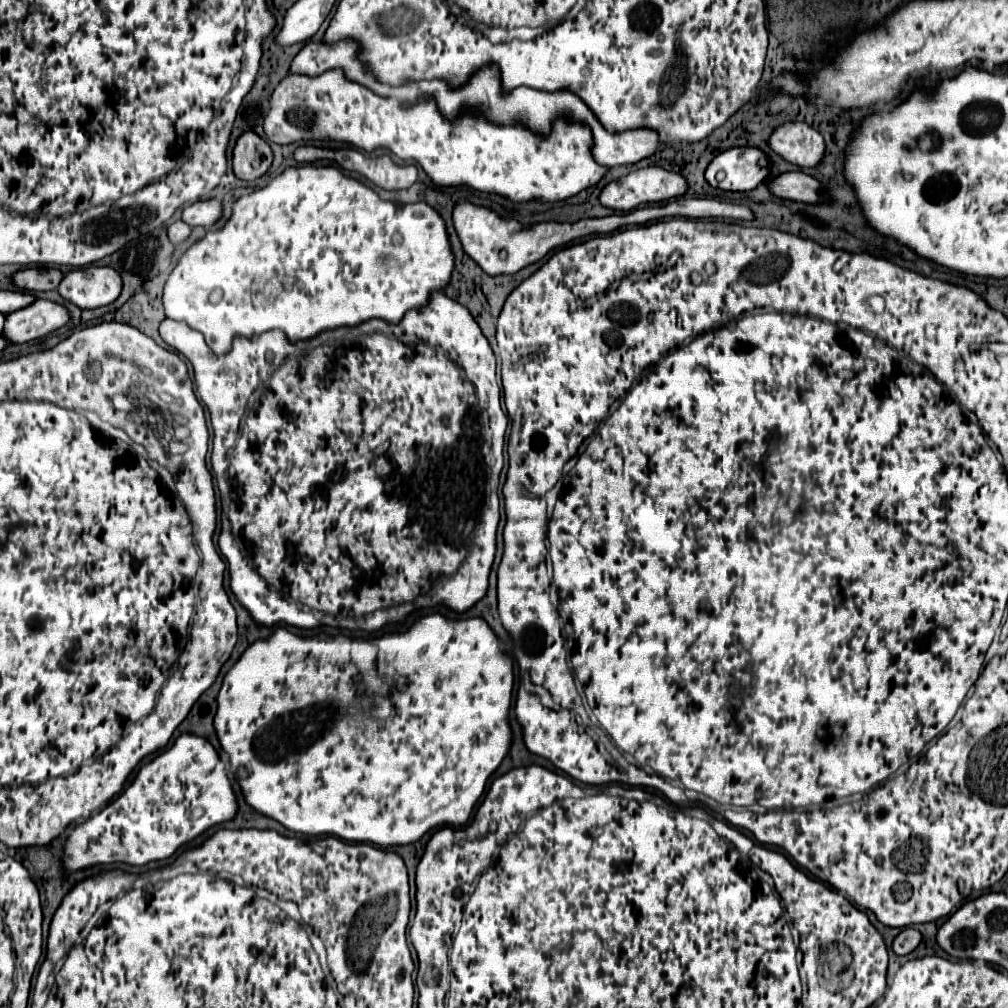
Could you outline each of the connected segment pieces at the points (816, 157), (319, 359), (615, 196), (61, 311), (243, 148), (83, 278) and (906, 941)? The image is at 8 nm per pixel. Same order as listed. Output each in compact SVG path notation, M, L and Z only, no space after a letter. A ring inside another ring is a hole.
M787 122L779 126L769 144L779 156L799 168L815 168L825 156L823 136L803 122Z
M431 292L431 304L427 304L427 308L407 312L407 316L403 316L403 322L399 324L383 324L383 320L367 320L367 324L359 324L359 328L339 328L339 332L323 334L327 336L327 348L321 344L323 336L311 340L311 356L307 354L309 340L299 340L291 344L291 340L287 340L287 336L283 336L283 332L279 330L251 336L251 340L235 336L231 350L223 356L213 354L203 334L189 328L183 322L175 322L167 318L159 326L159 334L171 348L187 356L189 362L193 364L196 393L209 410L211 426L213 426L211 462L215 464L221 462L219 466L223 466L223 468L215 466L213 472L215 472L215 478L219 480L219 486L231 488L233 492L233 502L227 514L231 522L231 538L237 534L235 542L239 546L239 552L245 556L245 562L251 564L251 568L235 570L237 564L229 560L231 548L227 544L227 538L219 542L219 548L229 564L229 586L235 598L239 600L239 604L247 608L247 612L257 624L271 628L279 622L285 622L289 626L305 628L305 630L317 628L317 626L333 626L333 628L345 628L345 630L377 632L383 626L401 624L401 620L407 620L409 614L413 614L419 608L445 606L457 614L463 614L485 596L491 564L495 558L495 544L497 544L495 542L497 524L499 524L499 494L497 492L499 492L499 474L504 465L505 431L509 418L501 410L501 392L499 392L496 378L495 354L487 338L483 336L479 324L475 322L475 318L469 314L465 306L451 300L443 292ZM255 388L263 388L263 392L261 392L261 398L253 400L253 426L247 426L247 420L251 416L249 400ZM471 394L473 394L473 402L471 402L473 410L471 410L471 428L469 428L467 414L469 414ZM479 406L489 416L489 426L493 432L492 444L491 432L487 432L487 424L479 420ZM469 552L471 552L471 572L457 572Z
M649 166L623 176L621 182L607 184L599 200L607 208L629 212L641 204L663 202L683 196L685 192L687 180L683 180L683 176L667 172L659 166Z
M35 300L29 308L7 314L3 336L13 344L43 338L69 322L69 310L51 300Z
M255 132L243 134L233 148L233 172L239 180L261 178L273 162L273 152L269 144Z
M85 266L65 274L57 290L79 308L99 308L115 302L121 288L123 280L111 266Z
M905 928L895 940L893 940L893 952L899 956L905 956L913 952L921 942L921 932L915 928Z

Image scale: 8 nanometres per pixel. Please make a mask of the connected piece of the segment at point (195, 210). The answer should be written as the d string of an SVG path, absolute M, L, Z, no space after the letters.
M201 200L183 210L183 222L189 226L213 226L223 214L223 200Z

